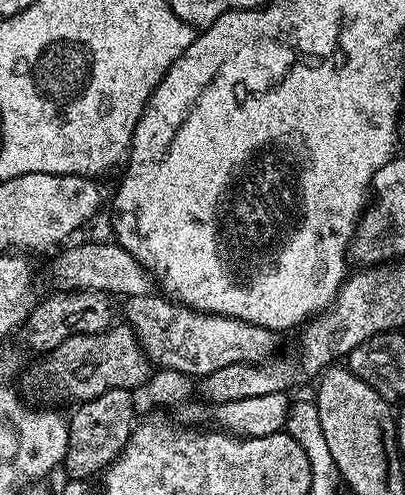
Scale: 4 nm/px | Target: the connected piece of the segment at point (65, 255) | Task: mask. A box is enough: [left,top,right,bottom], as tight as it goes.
[51,242,153,298]

